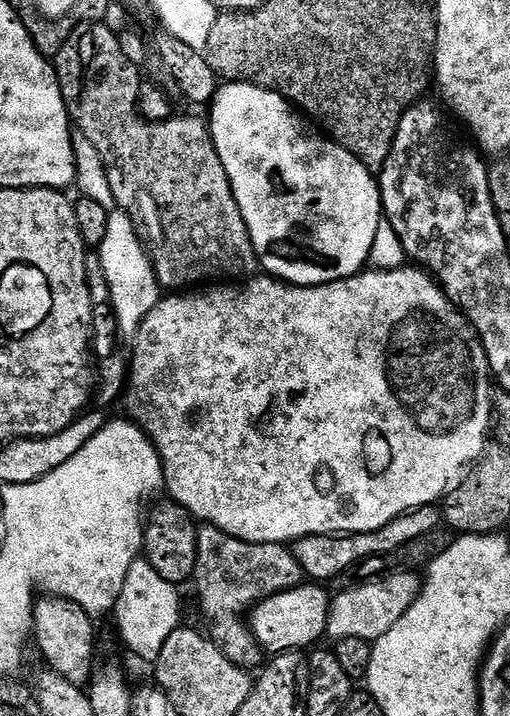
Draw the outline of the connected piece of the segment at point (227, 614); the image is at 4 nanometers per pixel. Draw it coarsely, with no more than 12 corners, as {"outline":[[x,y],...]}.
{"outline":[[211,526],[190,577],[217,648],[249,643],[239,615],[303,579],[289,547]]}

